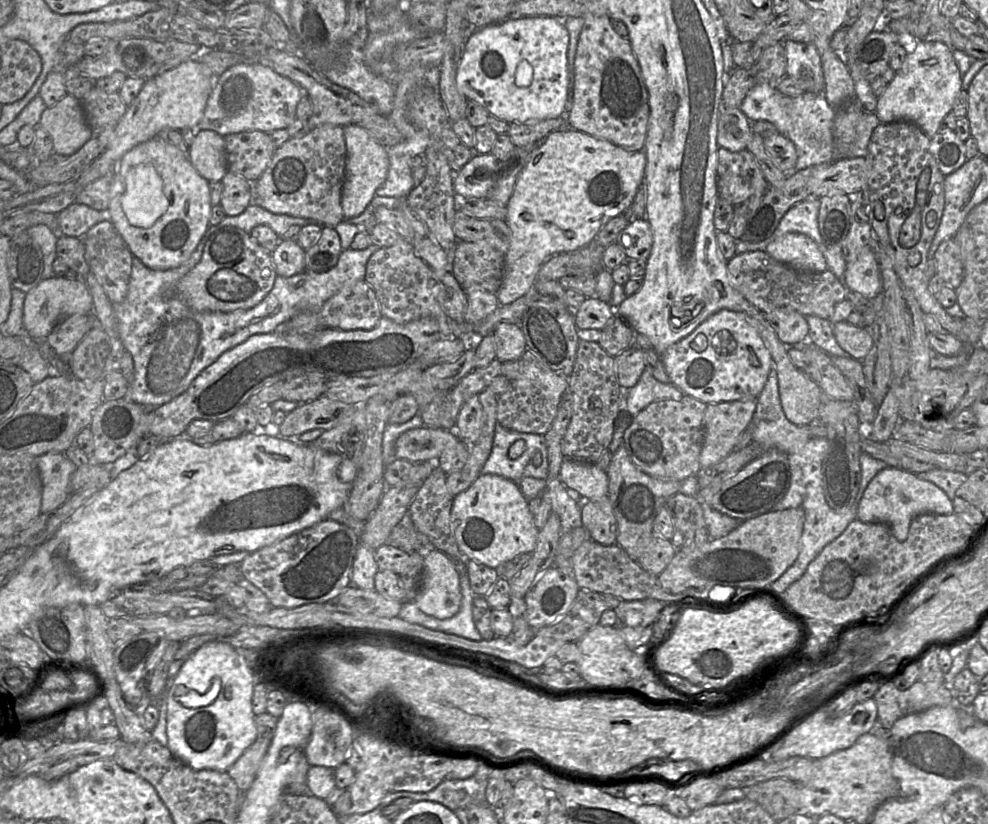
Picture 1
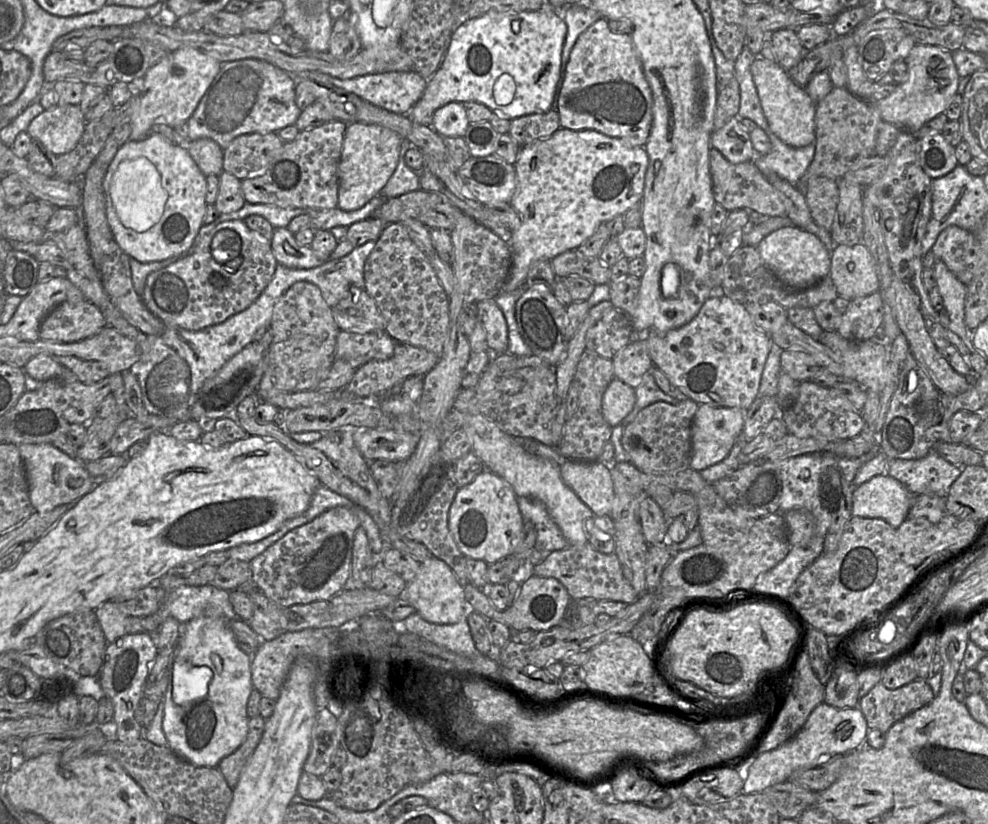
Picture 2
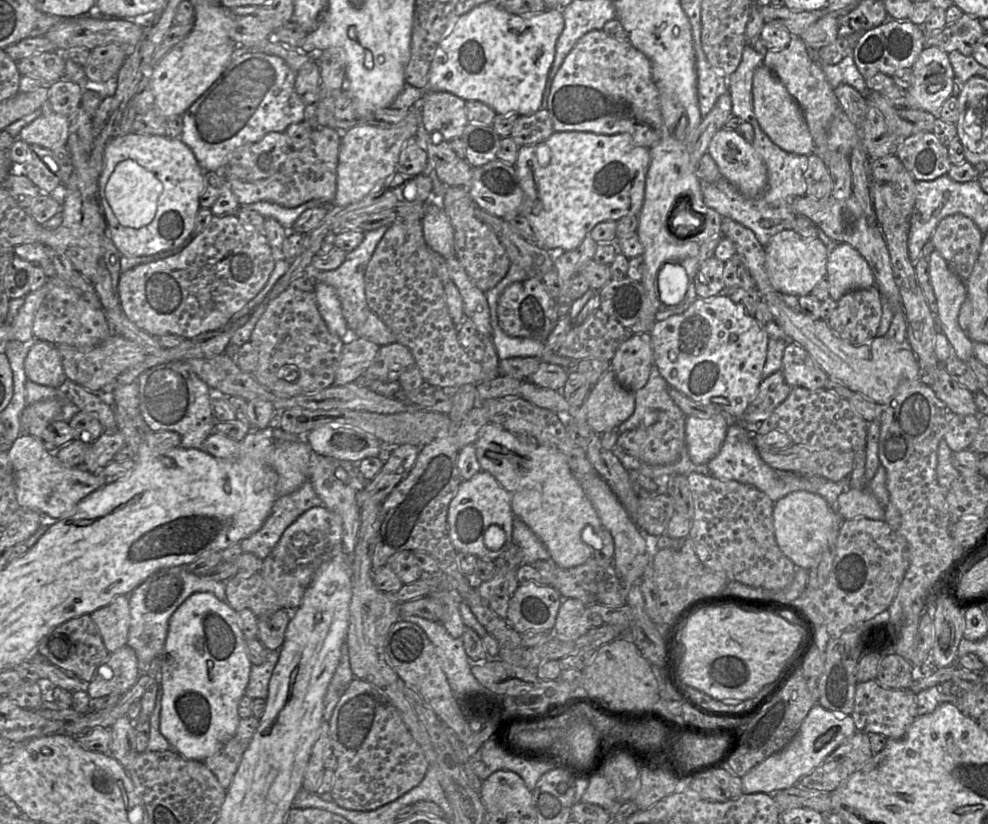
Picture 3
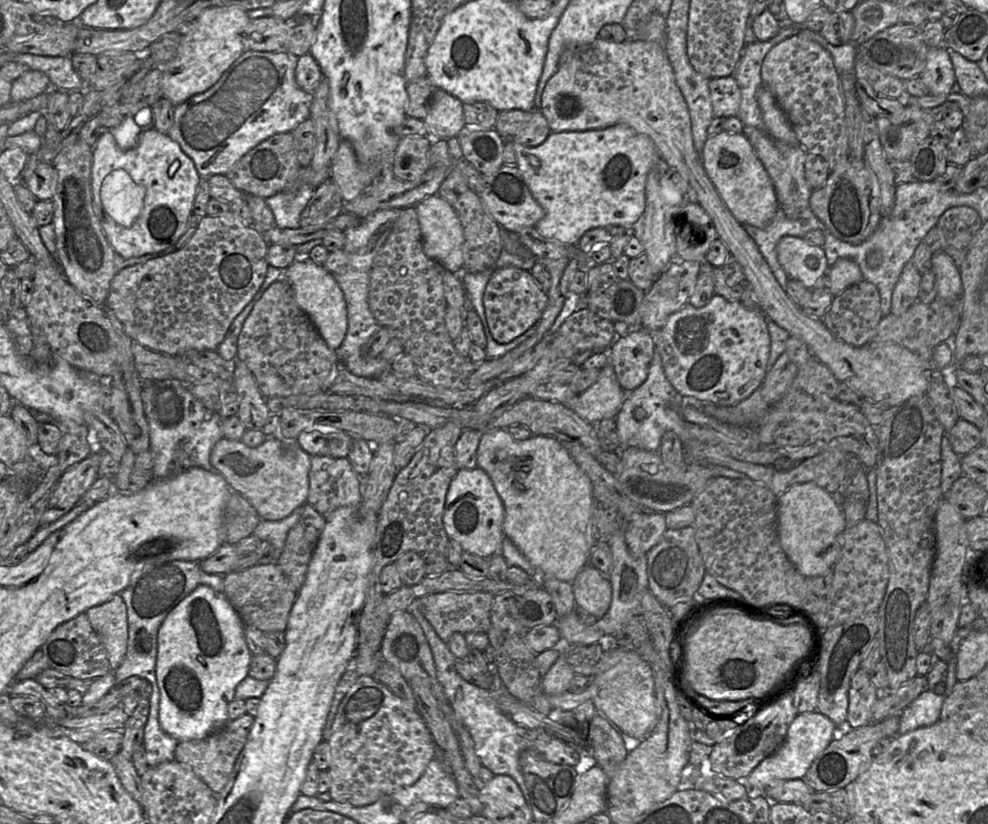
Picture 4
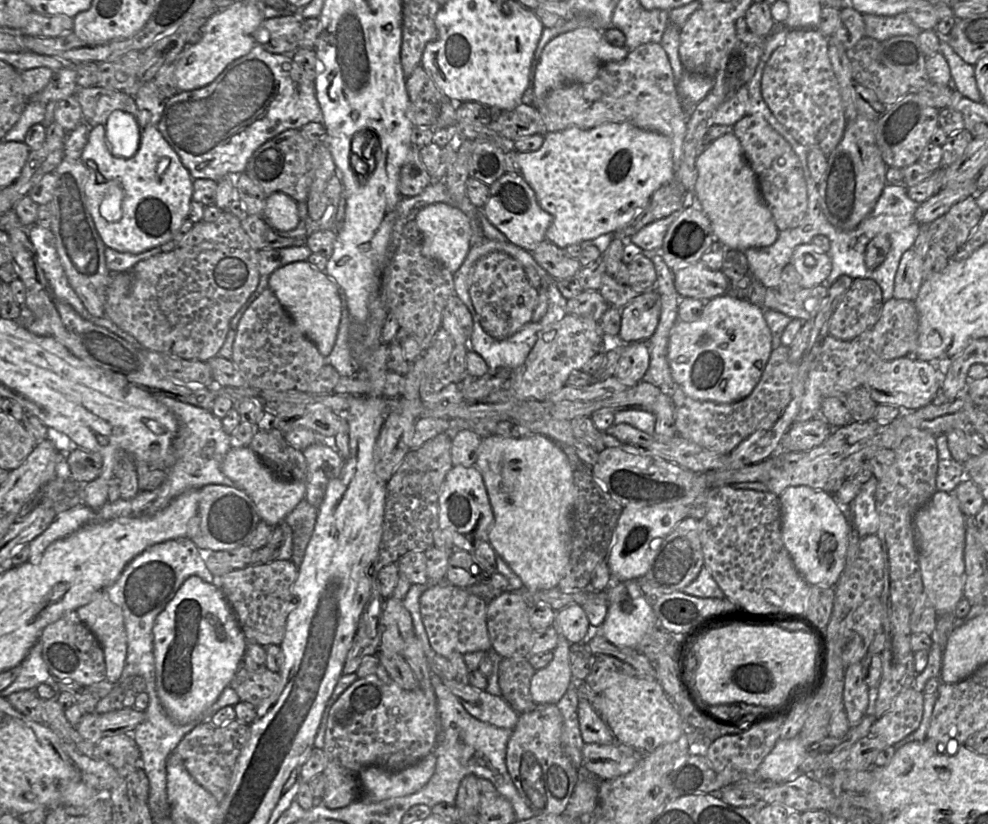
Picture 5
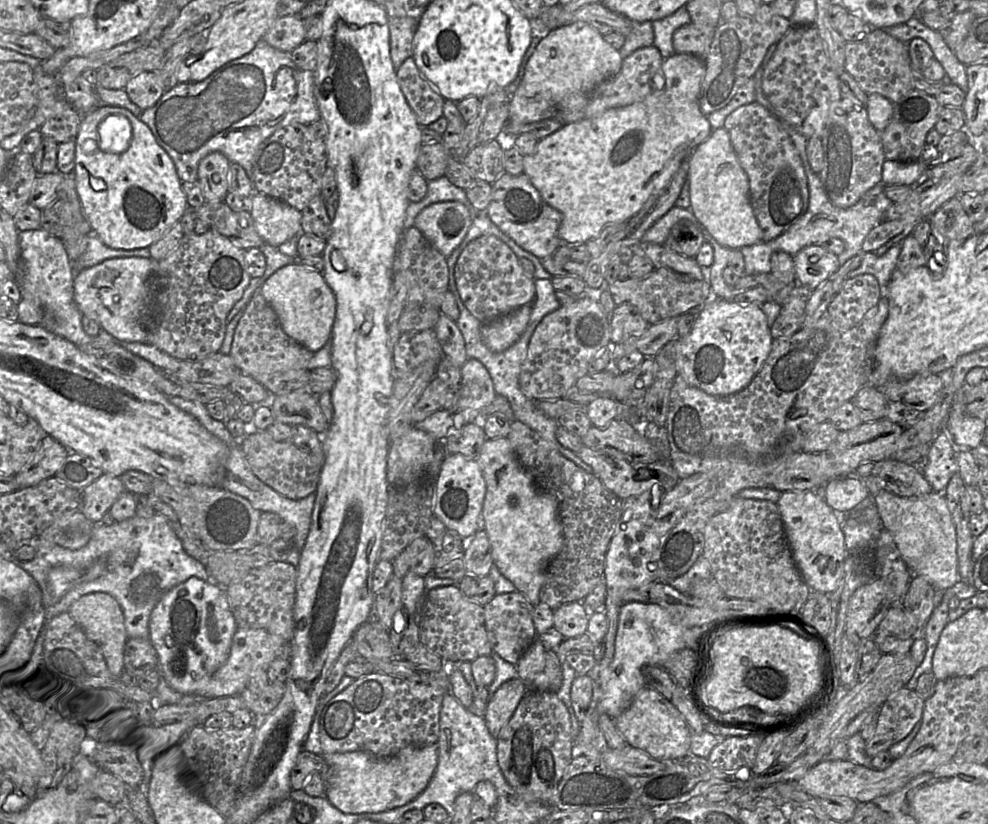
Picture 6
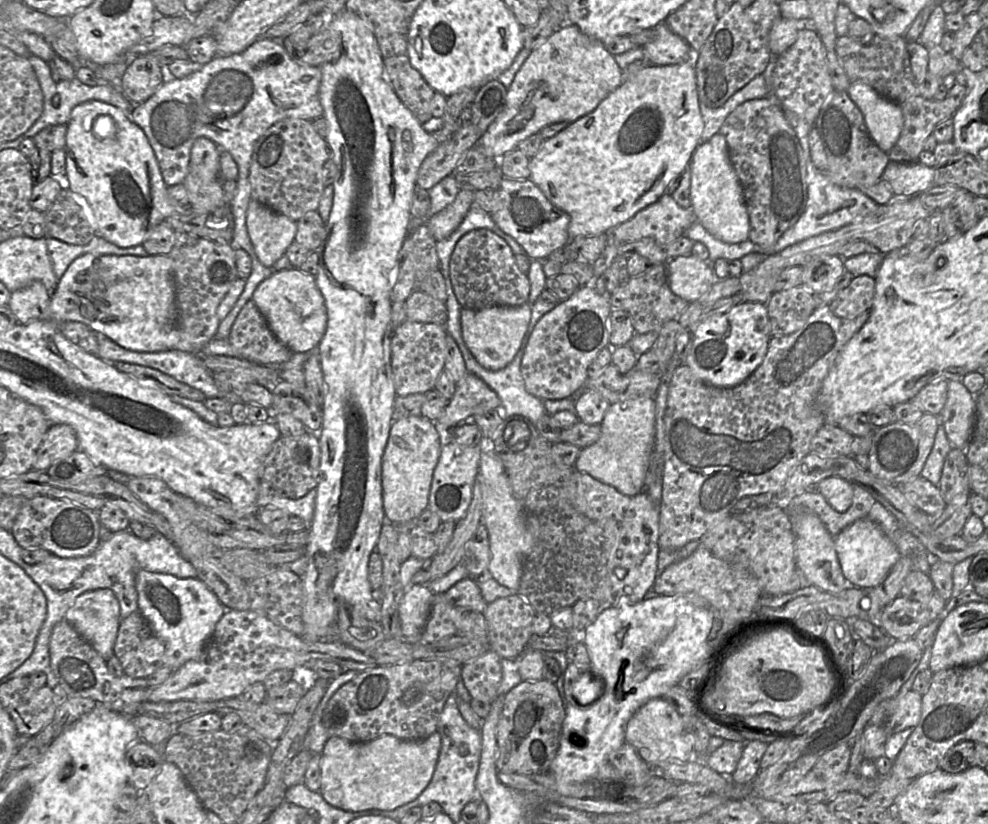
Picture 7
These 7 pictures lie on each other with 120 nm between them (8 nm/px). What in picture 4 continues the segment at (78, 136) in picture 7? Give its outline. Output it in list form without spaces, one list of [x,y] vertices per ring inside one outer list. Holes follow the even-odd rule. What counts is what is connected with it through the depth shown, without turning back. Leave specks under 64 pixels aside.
[[[155,128],[143,129],[136,145],[128,150],[121,150],[113,134],[104,130],[93,147],[91,189],[95,214],[115,253],[124,258],[139,257],[174,245],[187,229],[202,179],[179,144]]]

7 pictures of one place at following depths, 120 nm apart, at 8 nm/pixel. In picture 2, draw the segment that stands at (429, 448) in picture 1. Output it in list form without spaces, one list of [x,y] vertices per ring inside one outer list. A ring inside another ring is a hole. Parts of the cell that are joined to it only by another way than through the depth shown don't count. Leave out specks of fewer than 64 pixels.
[[[352,429],[354,443],[368,461],[405,462],[415,452],[419,435],[394,430]]]

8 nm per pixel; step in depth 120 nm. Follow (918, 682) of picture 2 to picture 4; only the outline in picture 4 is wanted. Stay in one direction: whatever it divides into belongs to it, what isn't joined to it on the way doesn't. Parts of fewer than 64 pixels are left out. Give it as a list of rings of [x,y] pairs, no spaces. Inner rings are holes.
[[[859,669],[851,679],[850,688],[848,691],[848,714],[847,721],[850,729],[856,729],[869,724],[876,724],[872,722],[872,708],[880,697],[880,691],[872,684],[869,675],[863,669]]]

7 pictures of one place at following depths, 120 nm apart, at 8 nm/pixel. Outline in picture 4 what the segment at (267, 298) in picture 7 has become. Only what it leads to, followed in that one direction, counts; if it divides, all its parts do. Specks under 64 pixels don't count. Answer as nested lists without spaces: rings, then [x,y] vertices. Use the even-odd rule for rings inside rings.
[[[299,257],[283,271],[282,278],[291,286],[295,302],[309,316],[328,347],[337,350],[345,338],[348,321],[345,299],[333,274],[308,257]]]

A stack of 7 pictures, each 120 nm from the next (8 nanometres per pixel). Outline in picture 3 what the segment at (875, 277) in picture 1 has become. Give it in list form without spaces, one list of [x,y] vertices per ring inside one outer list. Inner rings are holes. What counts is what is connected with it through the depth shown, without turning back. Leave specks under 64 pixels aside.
[[[839,243],[830,253],[826,278],[830,297],[836,301],[852,290],[870,288],[876,283],[867,261],[846,243]]]

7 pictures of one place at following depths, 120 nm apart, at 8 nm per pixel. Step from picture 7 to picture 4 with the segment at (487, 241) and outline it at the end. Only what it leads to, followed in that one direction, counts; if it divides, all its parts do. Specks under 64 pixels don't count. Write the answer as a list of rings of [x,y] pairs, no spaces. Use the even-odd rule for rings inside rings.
[[[516,267],[496,269],[483,294],[485,316],[494,340],[507,344],[522,335],[541,318],[547,301],[547,293],[539,288],[530,271]]]

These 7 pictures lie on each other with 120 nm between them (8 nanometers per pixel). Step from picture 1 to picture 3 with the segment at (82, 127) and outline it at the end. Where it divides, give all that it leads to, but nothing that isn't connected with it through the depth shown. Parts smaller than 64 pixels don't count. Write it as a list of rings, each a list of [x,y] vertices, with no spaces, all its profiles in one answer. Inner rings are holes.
[[[52,113],[50,116],[41,115],[25,126],[18,138],[27,144],[36,144],[53,151],[66,145],[69,134],[70,118]]]

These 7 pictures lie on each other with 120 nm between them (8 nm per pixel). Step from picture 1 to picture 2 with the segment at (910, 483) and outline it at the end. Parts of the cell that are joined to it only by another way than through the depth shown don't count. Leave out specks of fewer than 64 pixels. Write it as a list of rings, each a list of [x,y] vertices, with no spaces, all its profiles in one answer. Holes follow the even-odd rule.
[[[878,475],[854,489],[852,516],[883,519],[898,528],[908,518],[913,498],[897,479]]]

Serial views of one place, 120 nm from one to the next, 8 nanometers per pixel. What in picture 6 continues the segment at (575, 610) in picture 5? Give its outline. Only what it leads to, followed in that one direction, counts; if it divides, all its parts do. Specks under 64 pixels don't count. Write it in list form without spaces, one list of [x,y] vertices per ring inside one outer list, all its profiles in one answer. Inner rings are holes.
[[[582,601],[565,603],[554,610],[553,627],[565,639],[581,636],[587,632],[588,615]]]

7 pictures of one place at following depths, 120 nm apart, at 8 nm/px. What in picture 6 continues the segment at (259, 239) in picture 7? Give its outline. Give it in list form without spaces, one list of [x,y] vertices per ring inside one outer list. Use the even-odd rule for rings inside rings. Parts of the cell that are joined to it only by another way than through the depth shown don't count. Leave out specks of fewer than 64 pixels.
[[[254,192],[249,210],[255,230],[267,245],[278,248],[301,233],[302,212],[286,202]]]

